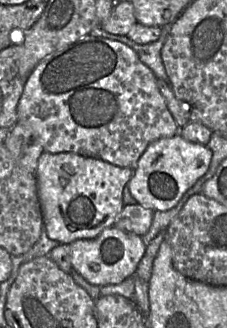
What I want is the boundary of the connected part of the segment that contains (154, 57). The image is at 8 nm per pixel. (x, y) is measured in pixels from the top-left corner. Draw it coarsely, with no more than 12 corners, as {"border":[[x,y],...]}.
{"border":[[171,25],[163,26],[159,39],[136,44],[127,36],[101,27],[89,34],[118,41],[132,48],[155,76],[170,86],[161,49]]}

